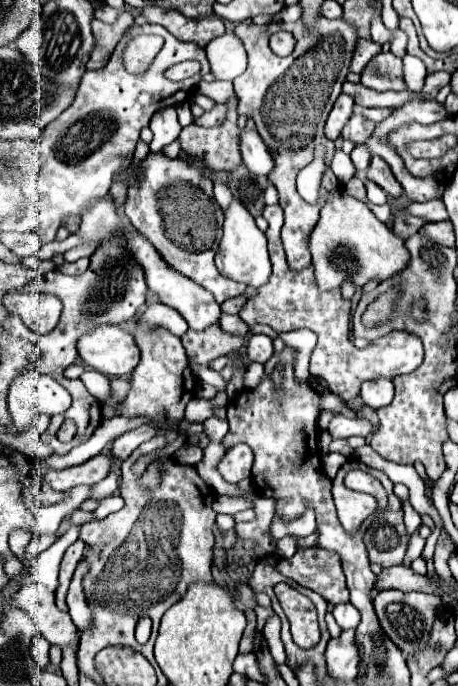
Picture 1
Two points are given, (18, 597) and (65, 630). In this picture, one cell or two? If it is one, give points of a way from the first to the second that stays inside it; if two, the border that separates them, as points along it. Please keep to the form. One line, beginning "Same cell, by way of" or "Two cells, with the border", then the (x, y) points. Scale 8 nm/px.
Same cell, by way of (43, 610), (63, 623)

